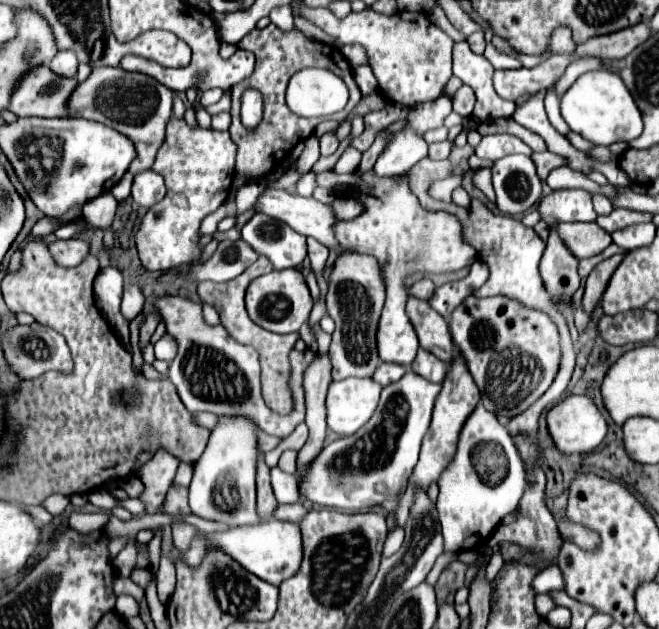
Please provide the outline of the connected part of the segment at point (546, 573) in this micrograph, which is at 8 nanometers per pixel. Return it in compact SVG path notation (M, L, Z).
M548 565L536 579L534 579L534 589L538 593L548 593L548 591L560 591L564 589L564 577L560 573L558 565Z

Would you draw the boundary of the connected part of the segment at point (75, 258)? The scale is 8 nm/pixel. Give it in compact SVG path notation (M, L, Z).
M82 239L52 241L48 243L48 249L56 265L64 265L64 267L76 267L88 255L88 245Z

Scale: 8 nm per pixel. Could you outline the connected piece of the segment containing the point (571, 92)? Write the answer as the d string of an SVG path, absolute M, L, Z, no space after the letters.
M600 69L578 77L578 81L562 95L560 111L568 127L594 145L612 145L616 141L632 141L642 133L642 115L618 73Z

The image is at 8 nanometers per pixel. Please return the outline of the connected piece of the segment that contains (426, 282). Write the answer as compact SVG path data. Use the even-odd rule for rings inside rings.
M422 279L422 281L416 281L412 287L410 287L410 295L416 297L416 299L430 299L432 293L434 293L434 283L430 279Z

